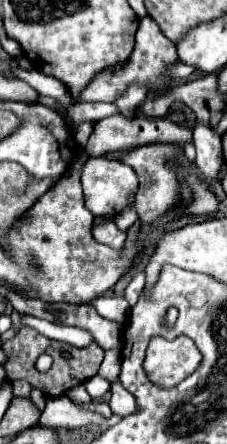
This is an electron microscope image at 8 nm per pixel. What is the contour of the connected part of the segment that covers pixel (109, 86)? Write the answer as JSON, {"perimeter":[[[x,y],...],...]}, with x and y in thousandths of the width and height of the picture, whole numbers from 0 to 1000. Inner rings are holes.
{"perimeter":[[[630,38],[621,43],[621,56],[612,56],[612,70],[604,70],[604,83],[595,83],[595,110],[577,119],[577,133],[559,146],[542,151],[507,151],[507,155],[480,155],[480,160],[454,160],[436,164],[436,173],[419,173],[392,196],[357,209],[357,227],[463,227],[463,232],[507,232],[515,218],[533,218],[568,191],[586,187],[621,187],[648,196],[656,209],[709,209],[727,205],[762,178],[736,173],[736,151],[762,146],[762,142],[789,142],[789,124],[780,124],[780,101],[762,92],[744,92],[718,70],[700,65],[700,56],[665,43],[665,38]]]}

